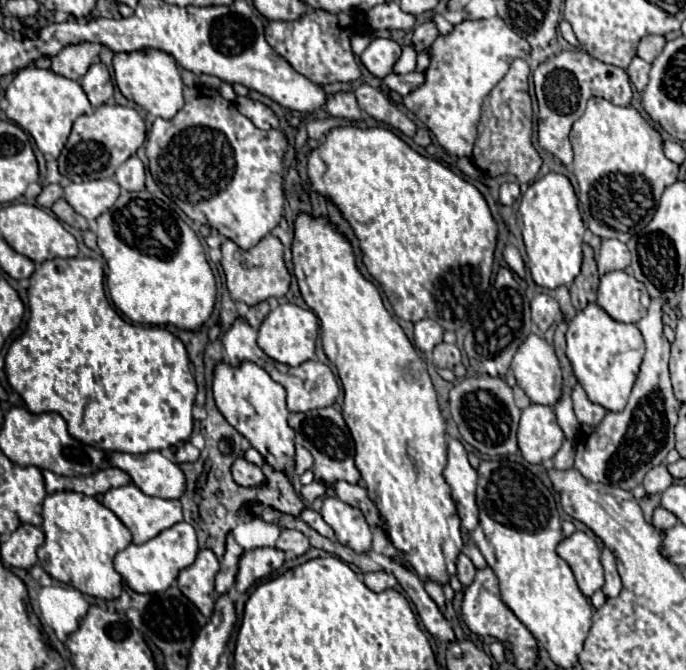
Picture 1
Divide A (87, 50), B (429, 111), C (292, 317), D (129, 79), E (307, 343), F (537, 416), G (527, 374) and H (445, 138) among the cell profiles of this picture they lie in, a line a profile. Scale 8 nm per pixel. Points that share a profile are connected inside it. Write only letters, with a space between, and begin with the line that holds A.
A
B H
C E
D
F
G

